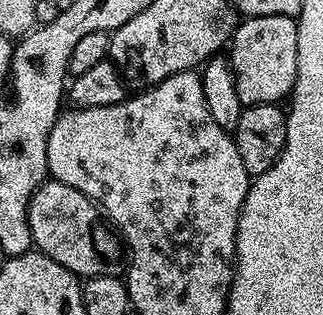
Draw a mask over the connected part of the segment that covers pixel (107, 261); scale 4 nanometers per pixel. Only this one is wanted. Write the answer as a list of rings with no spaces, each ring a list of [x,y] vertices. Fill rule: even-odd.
[[[46,179],[29,201],[31,239],[36,252],[46,253],[78,278],[116,277],[123,269],[123,242],[104,220],[93,221],[93,209],[94,202],[83,191],[75,191],[75,187],[67,187],[62,181]]]

